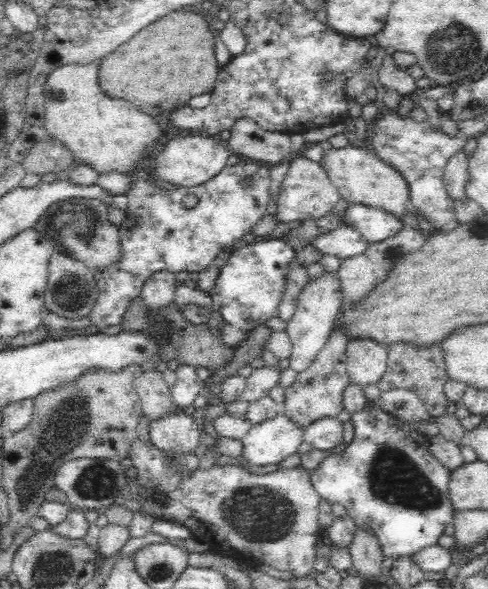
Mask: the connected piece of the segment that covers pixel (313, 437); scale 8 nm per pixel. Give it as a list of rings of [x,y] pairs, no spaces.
[[[322,417],[303,429],[303,441],[315,449],[328,451],[343,442],[342,431],[343,423],[338,419]]]

